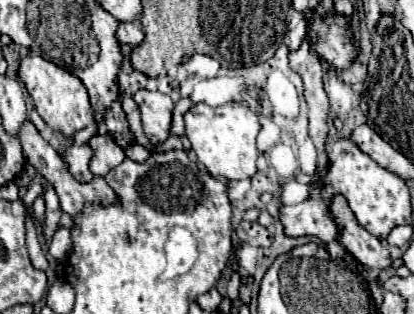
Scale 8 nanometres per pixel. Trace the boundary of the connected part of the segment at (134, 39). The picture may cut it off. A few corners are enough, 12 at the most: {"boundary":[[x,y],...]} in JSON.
{"boundary":[[139,21],[119,23],[121,45],[139,45],[143,31]]}

